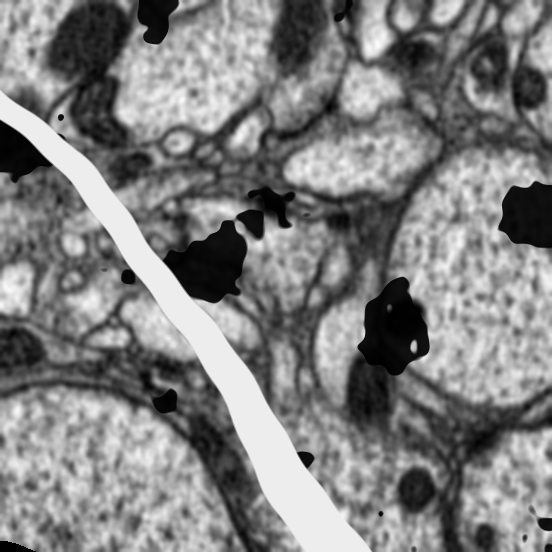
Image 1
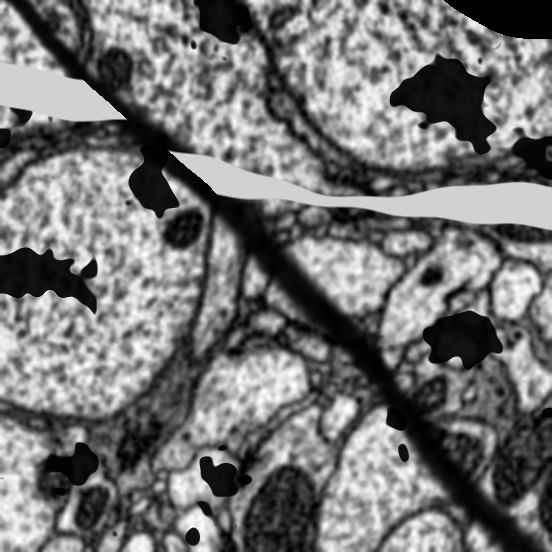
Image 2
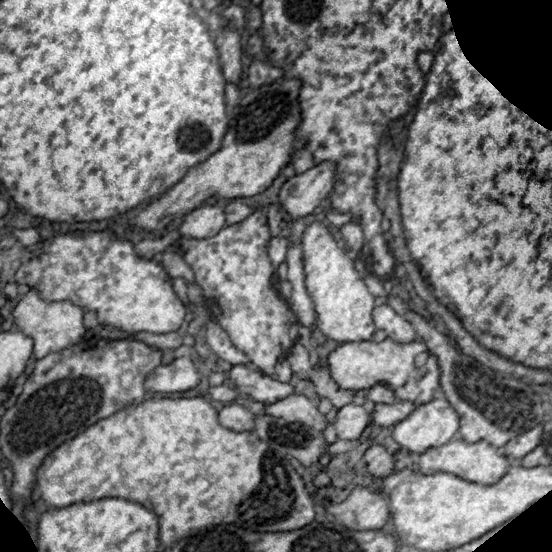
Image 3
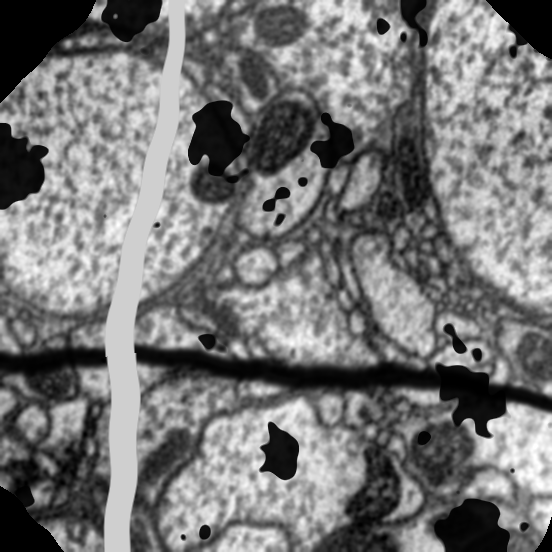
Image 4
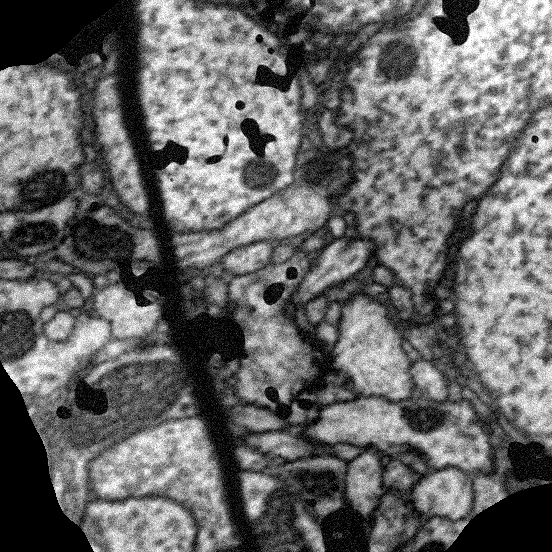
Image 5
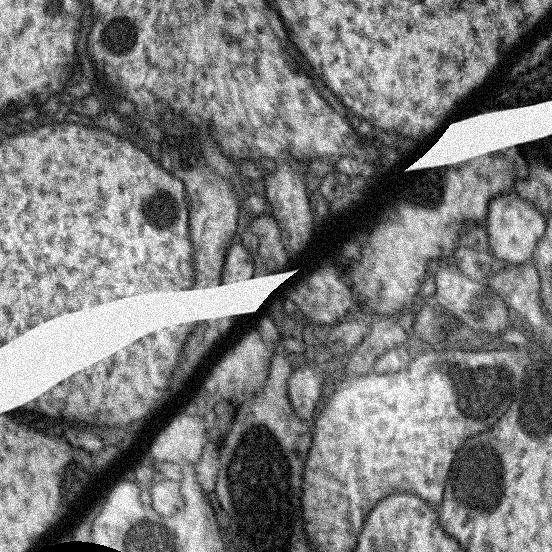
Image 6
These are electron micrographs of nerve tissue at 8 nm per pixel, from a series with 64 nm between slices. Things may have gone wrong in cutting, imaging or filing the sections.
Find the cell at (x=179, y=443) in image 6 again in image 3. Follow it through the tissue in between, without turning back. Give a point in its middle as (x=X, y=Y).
(x=52, y=328)

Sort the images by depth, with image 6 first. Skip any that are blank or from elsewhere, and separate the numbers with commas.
6, 5, 2, 3, 1, 4

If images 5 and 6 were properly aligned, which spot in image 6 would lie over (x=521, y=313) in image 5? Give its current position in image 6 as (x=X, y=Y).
(x=415, y=72)

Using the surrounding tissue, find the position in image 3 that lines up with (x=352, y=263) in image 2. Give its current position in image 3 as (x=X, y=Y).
(x=343, y=297)

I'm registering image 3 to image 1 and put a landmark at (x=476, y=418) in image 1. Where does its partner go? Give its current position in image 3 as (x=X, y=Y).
(x=211, y=11)

